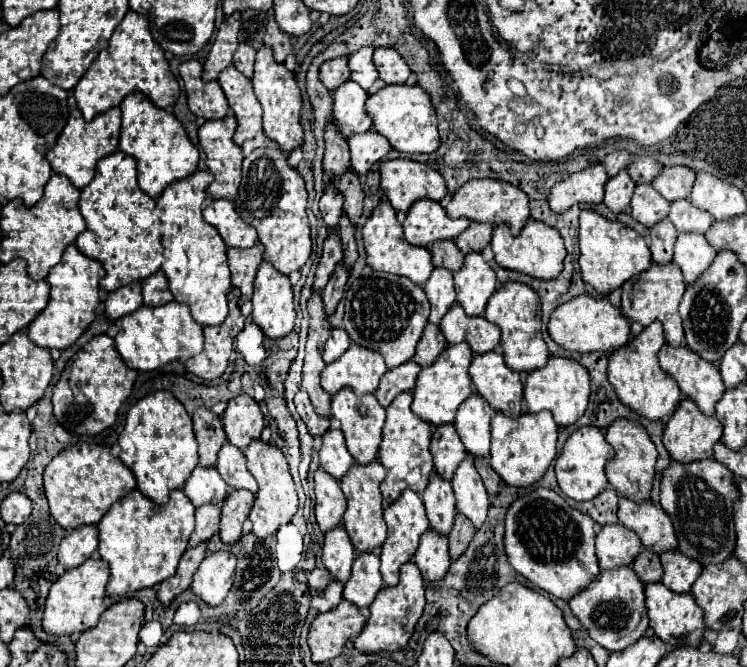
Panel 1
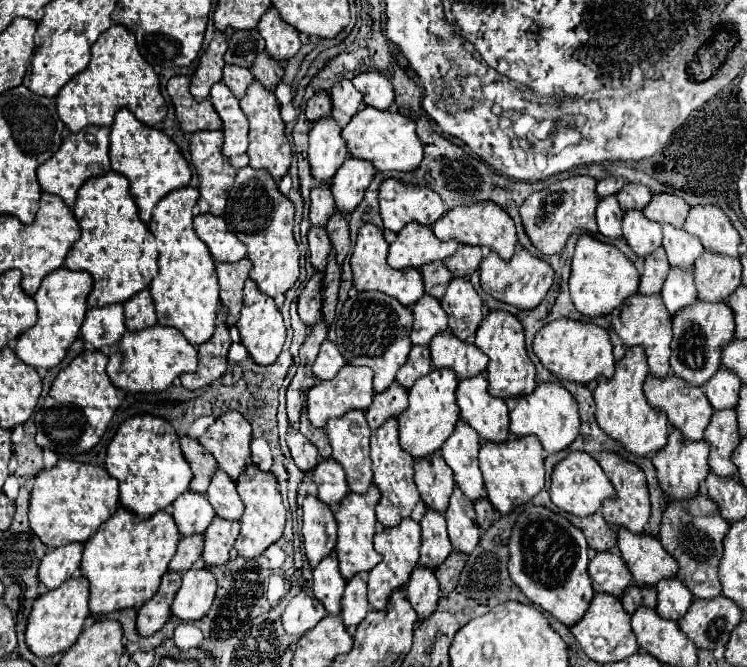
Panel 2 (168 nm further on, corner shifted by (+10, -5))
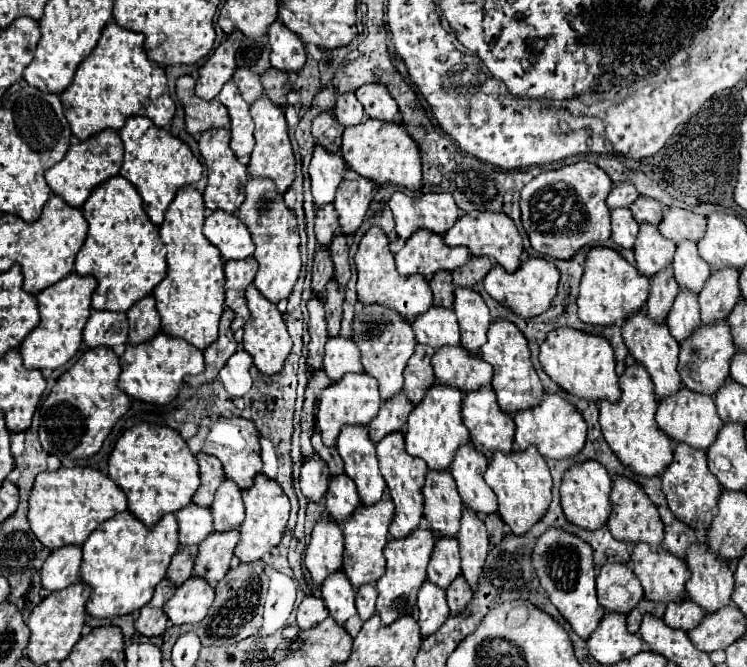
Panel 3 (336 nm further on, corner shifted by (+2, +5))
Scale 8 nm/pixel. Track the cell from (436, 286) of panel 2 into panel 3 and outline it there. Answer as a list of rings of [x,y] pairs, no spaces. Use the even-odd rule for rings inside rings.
[[[436,272],[430,278],[430,288],[434,292],[434,304],[450,308],[454,302],[454,284],[452,284],[452,272]]]

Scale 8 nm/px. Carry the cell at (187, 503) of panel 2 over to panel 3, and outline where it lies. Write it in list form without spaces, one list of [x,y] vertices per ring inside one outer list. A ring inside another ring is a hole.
[[[188,504],[182,510],[176,512],[176,520],[180,526],[180,544],[200,544],[212,530],[212,508],[198,506],[198,504]]]

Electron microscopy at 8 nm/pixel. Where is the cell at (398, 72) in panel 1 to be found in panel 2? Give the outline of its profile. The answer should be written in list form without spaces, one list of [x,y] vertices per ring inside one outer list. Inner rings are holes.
[[[360,74],[354,80],[354,86],[358,92],[362,92],[364,106],[372,106],[376,110],[388,110],[394,102],[394,88],[388,82],[388,78],[382,78],[382,74]]]

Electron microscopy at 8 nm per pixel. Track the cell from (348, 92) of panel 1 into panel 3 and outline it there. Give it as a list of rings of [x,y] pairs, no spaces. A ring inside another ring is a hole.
[[[320,144],[314,146],[314,154],[310,162],[310,178],[312,178],[312,196],[316,206],[334,200],[334,192],[344,172],[346,172],[346,162],[340,152],[328,152]]]

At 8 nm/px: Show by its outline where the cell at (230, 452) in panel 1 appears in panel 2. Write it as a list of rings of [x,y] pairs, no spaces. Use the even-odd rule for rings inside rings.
[[[216,470],[210,488],[208,488],[208,500],[216,512],[218,518],[224,520],[240,520],[244,508],[242,500],[236,494],[236,484],[228,478],[224,470]]]

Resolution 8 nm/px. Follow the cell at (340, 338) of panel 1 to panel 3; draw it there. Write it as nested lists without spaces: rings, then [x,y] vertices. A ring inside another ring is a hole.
[[[328,338],[324,354],[324,372],[330,380],[340,380],[348,372],[362,372],[360,352],[352,340],[346,338]]]

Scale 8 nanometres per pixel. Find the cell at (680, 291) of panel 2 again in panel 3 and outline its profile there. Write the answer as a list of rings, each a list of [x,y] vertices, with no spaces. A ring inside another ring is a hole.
[[[680,288],[672,310],[666,318],[666,324],[670,328],[670,334],[682,342],[686,336],[690,336],[690,332],[694,332],[694,328],[700,324],[700,308],[698,308],[698,294],[688,290],[688,288]]]

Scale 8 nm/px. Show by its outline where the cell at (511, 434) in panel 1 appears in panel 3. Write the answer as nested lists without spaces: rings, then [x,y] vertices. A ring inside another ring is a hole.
[[[532,446],[520,452],[508,452],[508,454],[494,452],[492,462],[484,472],[484,480],[498,496],[498,514],[514,534],[528,532],[528,528],[544,516],[552,500],[552,494],[550,494],[552,476],[550,476],[548,464],[540,456],[538,448],[532,448]]]

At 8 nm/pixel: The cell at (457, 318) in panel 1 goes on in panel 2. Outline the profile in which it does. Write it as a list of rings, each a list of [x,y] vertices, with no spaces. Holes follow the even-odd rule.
[[[442,332],[430,342],[434,368],[454,370],[456,378],[470,378],[482,374],[488,366],[488,358],[468,342],[458,340],[452,332]]]

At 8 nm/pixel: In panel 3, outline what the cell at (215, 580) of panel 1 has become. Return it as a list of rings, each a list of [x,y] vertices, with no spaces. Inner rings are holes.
[[[192,574],[166,602],[166,616],[172,620],[172,624],[196,624],[206,616],[212,602],[214,588],[206,578]]]

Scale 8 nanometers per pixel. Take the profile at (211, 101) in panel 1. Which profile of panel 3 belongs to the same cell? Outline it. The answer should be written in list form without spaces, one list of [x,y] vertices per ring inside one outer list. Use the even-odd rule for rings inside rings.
[[[180,76],[176,80],[176,96],[186,112],[186,130],[196,136],[210,128],[230,126],[228,110],[220,100],[202,100],[194,94],[194,78]]]

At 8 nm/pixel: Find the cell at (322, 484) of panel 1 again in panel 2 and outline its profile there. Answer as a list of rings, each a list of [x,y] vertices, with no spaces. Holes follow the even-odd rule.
[[[306,496],[302,506],[302,538],[304,554],[314,570],[318,562],[332,554],[336,542],[336,520],[334,512],[320,502],[316,496]]]

